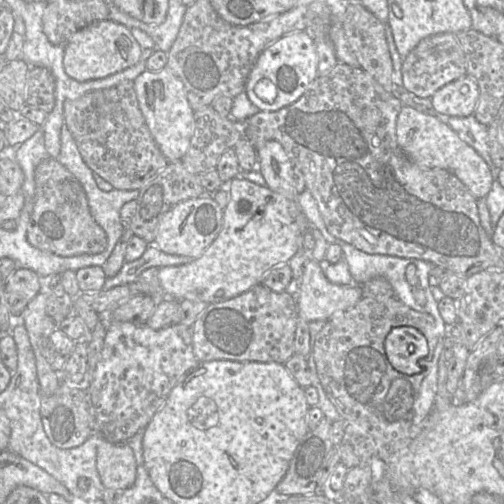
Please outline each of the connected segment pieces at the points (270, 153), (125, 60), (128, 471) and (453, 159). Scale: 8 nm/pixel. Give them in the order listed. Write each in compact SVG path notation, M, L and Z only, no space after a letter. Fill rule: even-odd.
M275 140L264 142L257 149L259 171L266 186L290 200L297 199L293 164L283 146Z
M110 19L91 23L74 33L64 45L63 66L66 74L79 82L104 78L135 65L143 48L130 29Z
M102 438L97 446L97 470L107 490L125 490L136 480L136 460L127 442L114 443Z
M403 105L397 118L396 135L402 151L416 164L452 172L477 199L485 198L491 191L494 179L485 160L438 118Z

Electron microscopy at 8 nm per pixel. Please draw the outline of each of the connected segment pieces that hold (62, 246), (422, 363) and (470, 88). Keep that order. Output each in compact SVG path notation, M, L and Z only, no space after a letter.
M49 157L35 168L34 182L33 207L26 235L33 247L63 257L99 254L106 249L107 235L91 216L86 193L71 172Z
M411 326L393 328L387 335L384 348L392 367L406 375L418 374L427 366L429 353L425 336Z
M463 76L437 90L431 97L433 108L451 117L474 114L479 100L479 87L469 76Z

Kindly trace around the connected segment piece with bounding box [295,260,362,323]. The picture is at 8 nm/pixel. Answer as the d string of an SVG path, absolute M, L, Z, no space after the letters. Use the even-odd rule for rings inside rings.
M309 260L305 266L302 281L295 301L298 317L306 322L327 321L335 313L347 310L362 298L359 284L338 285L331 283L316 260Z

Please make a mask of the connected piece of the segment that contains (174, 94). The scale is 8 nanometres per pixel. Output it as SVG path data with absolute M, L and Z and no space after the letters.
M167 68L148 71L133 80L139 108L160 151L171 161L180 160L187 152L194 132L194 110L188 103L182 81Z

